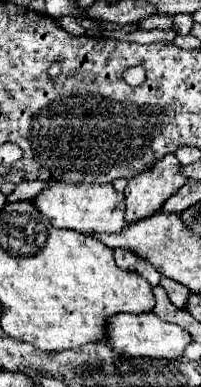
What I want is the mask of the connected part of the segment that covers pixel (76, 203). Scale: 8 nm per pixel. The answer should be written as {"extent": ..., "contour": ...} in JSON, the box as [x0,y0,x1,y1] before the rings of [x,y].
{"extent":[34,183,126,235],"contour":[[[54,183],[46,191],[42,191],[34,205],[50,219],[50,223],[58,229],[74,229],[86,235],[92,233],[116,233],[126,227],[124,221],[124,193],[116,191],[114,187],[96,187],[96,185],[68,185],[68,183]]]}

